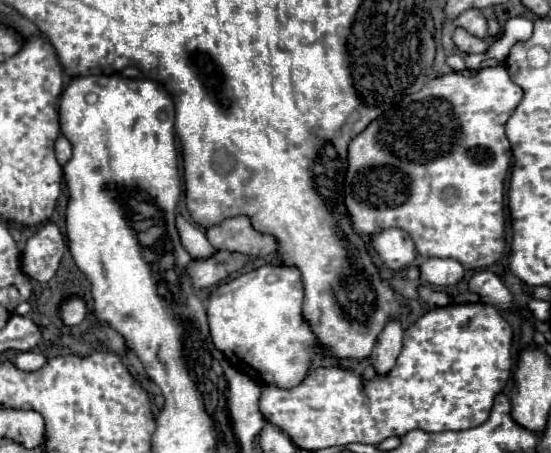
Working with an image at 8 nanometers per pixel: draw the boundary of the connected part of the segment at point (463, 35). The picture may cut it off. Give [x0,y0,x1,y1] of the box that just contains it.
[454,29,488,53]

